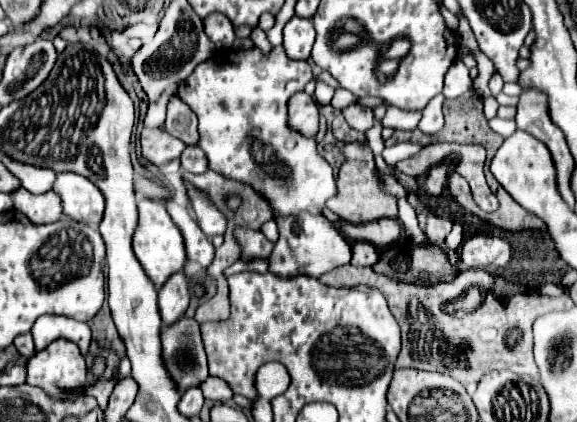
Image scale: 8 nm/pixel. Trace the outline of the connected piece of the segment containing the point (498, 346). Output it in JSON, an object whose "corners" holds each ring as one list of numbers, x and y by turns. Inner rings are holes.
{"corners":[[347,264,347,266,343,266,343,268,337,268,337,270,335,270,335,272,329,272,329,274,323,274,323,275,322,275,322,276,321,276,321,277,320,277,320,278,318,278,318,279,317,279,317,280,319,280,319,282,323,282,323,284,325,284,325,286,357,286,357,284,367,284,367,286,375,286,375,288,377,288,377,290,379,290,379,292,383,292,383,294,385,294,385,298,387,298,387,300,389,300,389,308,391,308,391,312,393,312,393,316,395,316,395,318,397,318,397,322,399,322,399,326,401,326,401,338,403,338,403,346,401,346,401,354,399,354,399,358,397,358,397,364,395,364,395,368,419,368,419,370,439,370,439,368,441,368,441,366,465,366,465,368,467,368,467,366,469,366,469,368,473,368,473,370,475,370,475,372,479,372,479,374,485,374,485,372,489,372,489,370,511,370,511,372,515,372,515,374,525,374,525,375,529,375,529,376,537,376,537,374,538,374,538,372,539,372,539,370,538,370,538,367,537,367,537,365,536,365,536,363,535,363,535,361,534,361,534,355,533,355,533,331,532,331,532,326,533,326,533,316,535,316,535,314,537,314,537,310,549,310,549,298,547,298,547,296,541,296,541,294,517,294,517,296,513,296,513,298,505,298,505,300,499,300,499,298,495,298,495,296,494,296,494,295,493,295,493,294,492,294,492,288,493,288,493,274,489,274,489,272,483,272,483,270,467,270,467,274,465,274,465,276,457,276,457,278,455,278,455,280,453,280,453,282,439,282,439,284,437,284,437,286,425,286,425,284,405,284,405,282,397,282,397,280,391,280,391,278,389,278,389,276,383,276,383,274,377,274,377,272,373,272,373,270,371,270,371,268,355,268,355,266,351,266,351,264],[460,310,461,310,461,312,463,312,463,313,461,313,461,314,467,314,467,313,469,313,469,312,471,312,471,311,473,311,473,312,472,312,472,313,469,313,469,314,467,314,467,315,464,315,464,317,463,317,463,318,462,318,462,319,460,319,460,320,459,320,459,318,451,318,451,316,449,316,449,314,450,314,450,315,452,315,452,316,455,316,455,317,456,317,456,316,457,316,457,315,458,315,458,314,459,314,459,313,455,313,455,312,460,312]]}

